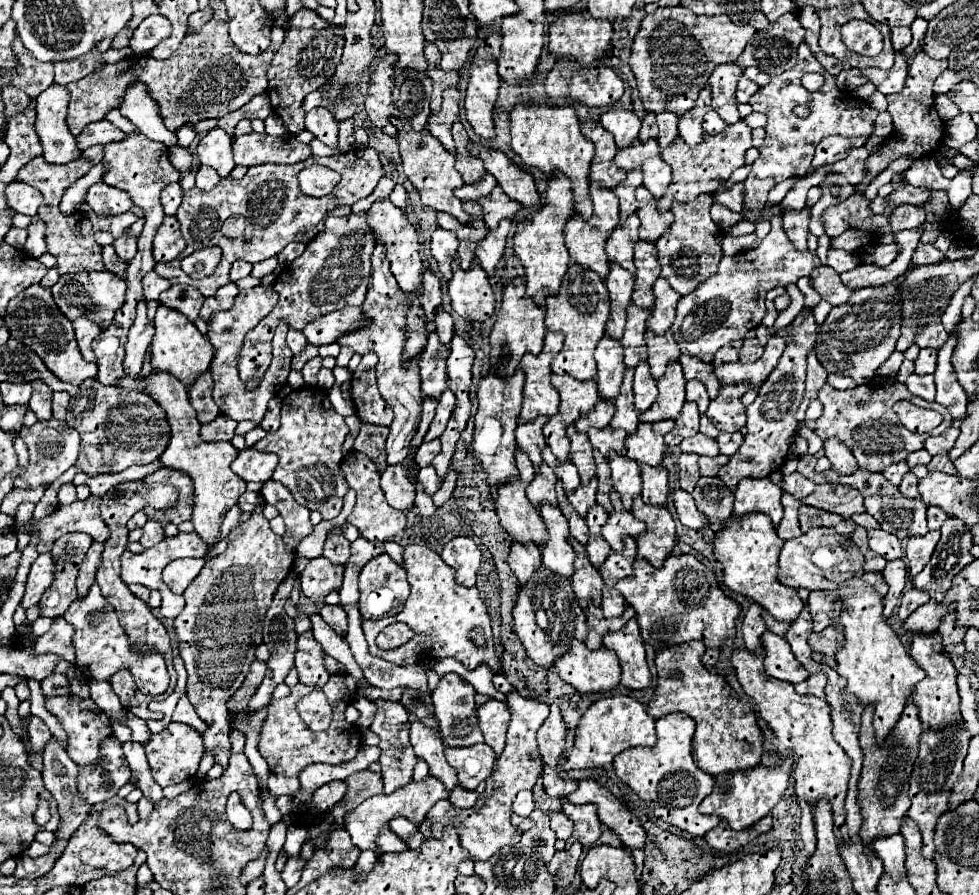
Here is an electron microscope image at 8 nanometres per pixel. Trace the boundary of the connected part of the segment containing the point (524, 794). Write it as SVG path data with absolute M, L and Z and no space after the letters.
M530 790L518 792L518 796L516 796L512 808L514 808L514 814L518 814L518 816L528 816L528 814L534 810L534 798L532 798L532 792L530 792Z

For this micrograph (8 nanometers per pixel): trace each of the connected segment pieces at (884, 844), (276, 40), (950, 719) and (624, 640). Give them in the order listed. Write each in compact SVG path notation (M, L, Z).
M902 834L878 838L872 842L872 850L882 858L884 870L894 878L904 878L904 838Z
M274 26L274 30L272 30L272 44L268 46L268 52L266 54L276 54L276 50L280 48L280 44L284 42L284 36L286 36L286 32L284 32L284 28L282 26Z
M916 632L914 640L912 640L912 646L910 646L910 654L922 666L922 670L926 672L926 678L922 682L918 682L914 686L914 692L912 692L912 700L920 708L922 724L926 728L938 730L938 728L942 728L946 724L958 722L962 718L960 716L960 706L958 706L960 696L958 696L958 688L956 688L956 676L958 674L956 674L956 668L950 662L950 658L944 656L942 636L938 632L932 632L932 634Z
M632 618L618 632L604 634L604 646L614 650L622 666L622 686L630 690L642 690L650 686L650 670L646 664L646 652L640 638L638 622Z

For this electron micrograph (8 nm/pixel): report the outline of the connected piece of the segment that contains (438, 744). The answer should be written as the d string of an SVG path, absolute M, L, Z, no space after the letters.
M410 710L408 716L410 716L410 742L416 756L424 758L430 766L430 774L434 774L438 780L442 780L442 784L448 790L452 790L458 784L458 780L456 780L456 770L444 758L442 736L430 726L422 724Z

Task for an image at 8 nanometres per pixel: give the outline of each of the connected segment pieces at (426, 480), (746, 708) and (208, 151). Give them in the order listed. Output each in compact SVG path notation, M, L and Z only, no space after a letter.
M434 466L420 468L420 472L418 472L418 482L424 486L424 490L426 490L426 494L428 494L428 496L434 496L434 494L436 494L436 490L442 486L442 480L438 478L438 474L436 474Z
M698 640L664 648L656 654L654 662L658 670L658 684L646 712L656 720L668 716L670 712L684 712L694 718L696 730L692 756L696 766L710 776L754 768L760 764L762 756L762 732L756 724L756 712L752 704L738 698L738 694L720 674L704 668L700 662L702 654L704 644Z
M214 128L206 136L202 136L196 154L202 164L212 166L222 178L230 176L236 166L232 160L232 138L226 136L220 128Z

